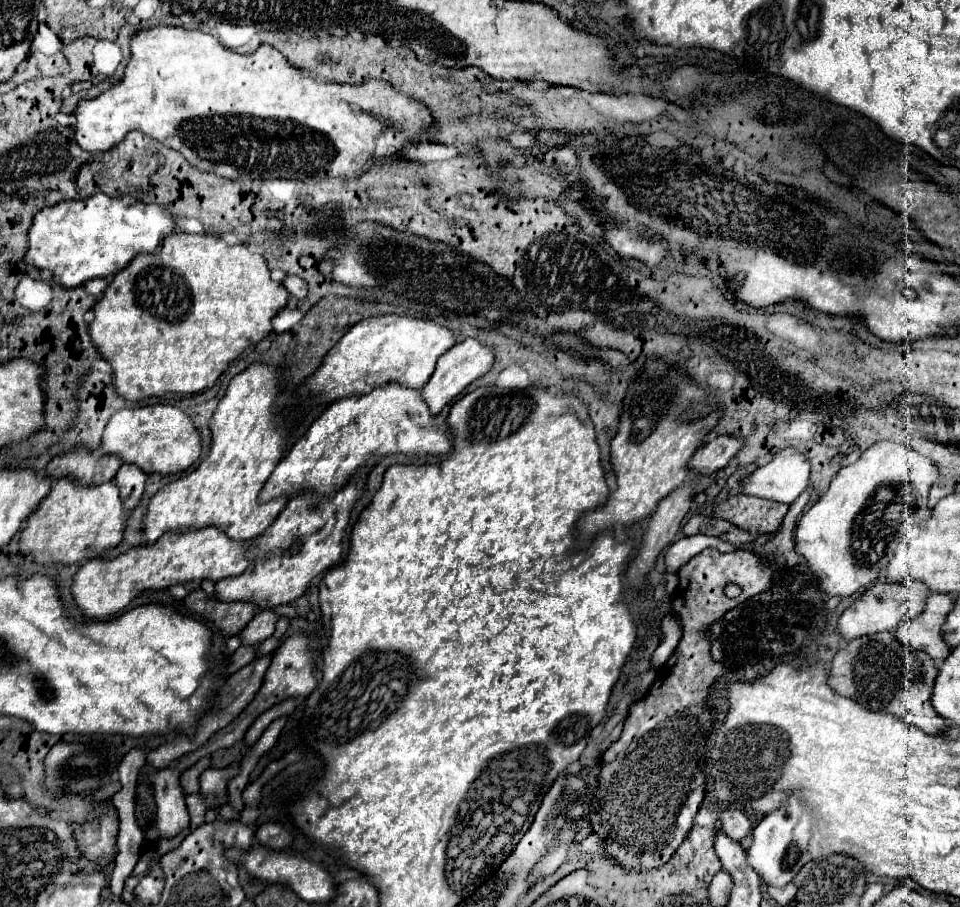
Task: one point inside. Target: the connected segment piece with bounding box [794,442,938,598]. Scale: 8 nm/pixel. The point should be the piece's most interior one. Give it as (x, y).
(847, 537)

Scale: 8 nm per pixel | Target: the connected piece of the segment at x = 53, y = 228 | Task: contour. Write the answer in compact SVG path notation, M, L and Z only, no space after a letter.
M94 194L84 200L66 200L42 208L30 226L30 248L24 260L48 268L64 288L76 288L88 280L118 274L136 254L156 252L162 240L176 230L170 210L158 204L144 204L134 196L110 198Z

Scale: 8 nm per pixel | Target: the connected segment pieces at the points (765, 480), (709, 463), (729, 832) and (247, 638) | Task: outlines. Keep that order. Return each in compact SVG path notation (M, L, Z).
M784 448L766 466L756 468L740 480L740 488L748 496L768 498L782 504L792 504L808 488L810 462L794 448Z
M718 436L694 452L694 456L688 462L688 470L694 470L696 474L712 474L724 468L742 446L744 442L740 438Z
M724 810L724 812L720 812L718 820L720 820L720 830L736 842L740 842L752 830L748 816L740 810Z
M260 610L260 614L256 614L248 626L244 628L244 632L240 632L240 640L244 646L256 646L262 644L266 638L272 636L274 632L274 624L276 624L276 614L272 610Z

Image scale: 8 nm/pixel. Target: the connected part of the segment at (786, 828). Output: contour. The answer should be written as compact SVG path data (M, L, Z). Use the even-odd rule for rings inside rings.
M794 796L788 798L786 806L782 806L780 810L764 816L764 820L752 830L752 846L746 850L746 858L766 886L776 886L776 888L786 886L788 882L794 880L800 868L810 860L810 854L806 850L810 840L810 830L812 830L812 816L806 808L800 806L800 800L796 800ZM792 846L798 848L800 856L796 864L786 864L786 854L788 854L788 848Z

